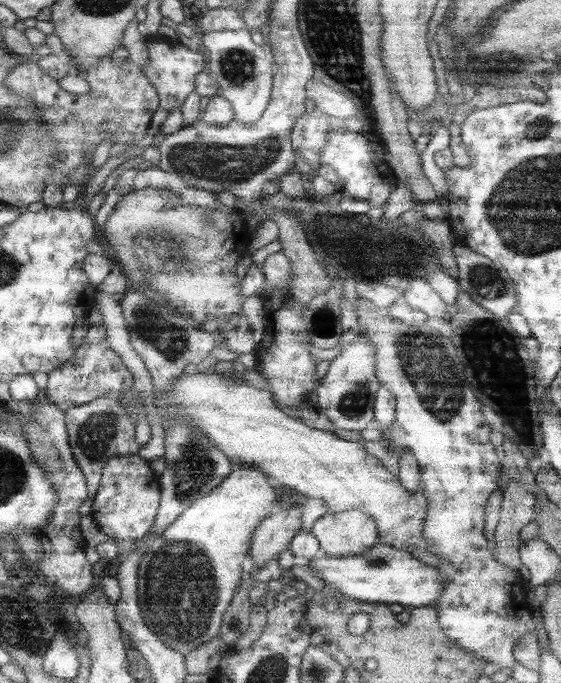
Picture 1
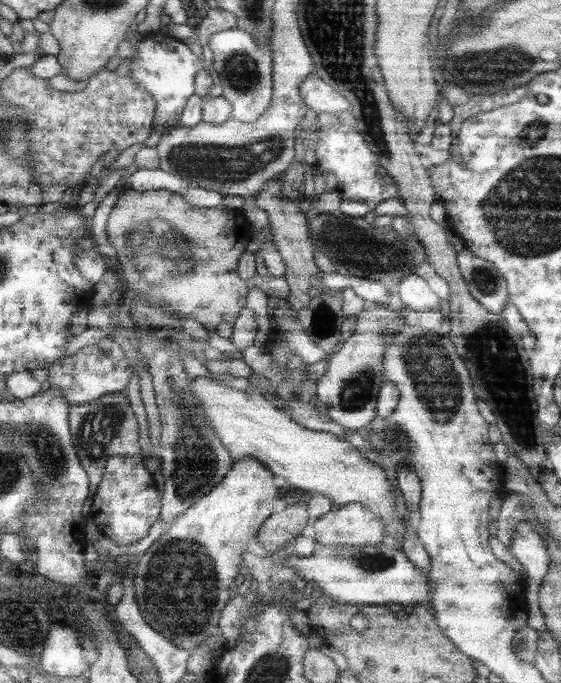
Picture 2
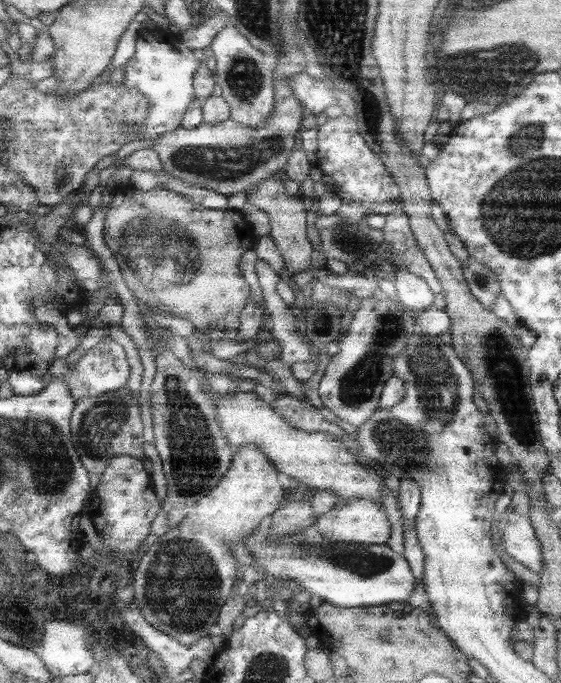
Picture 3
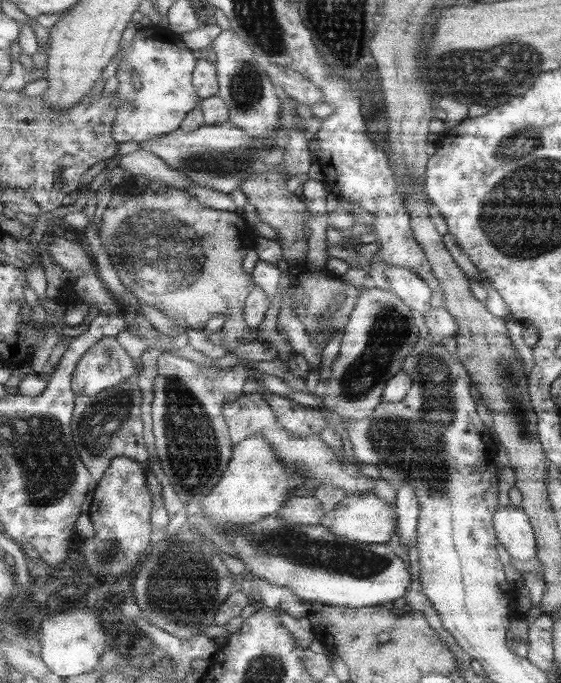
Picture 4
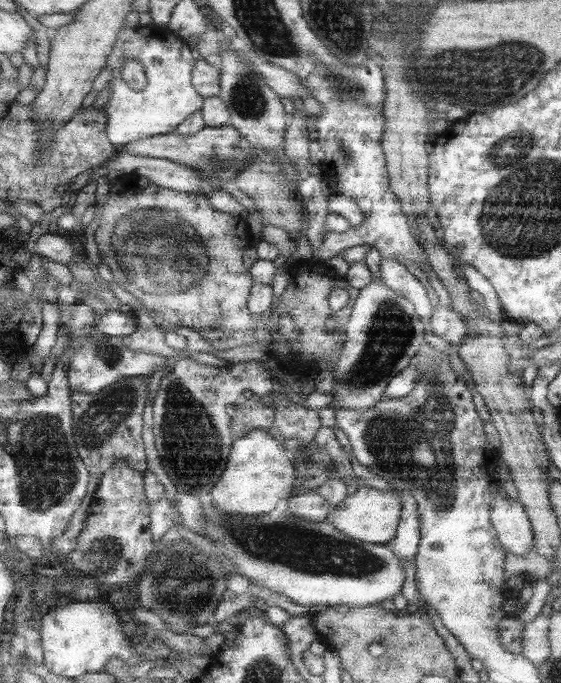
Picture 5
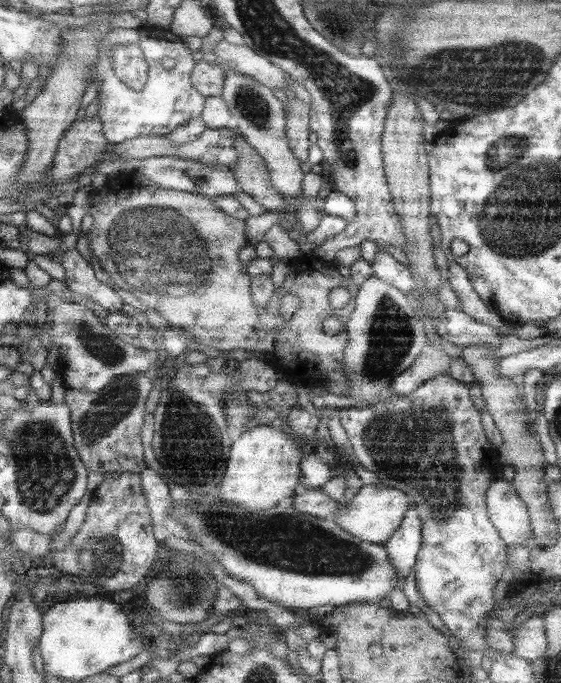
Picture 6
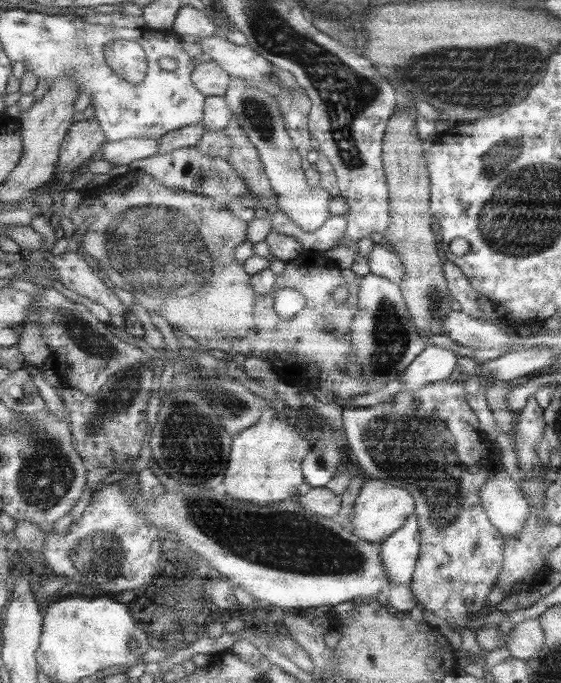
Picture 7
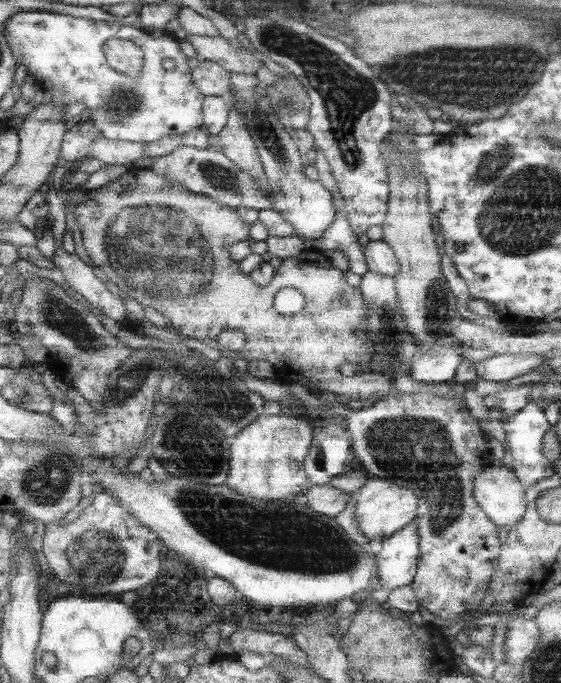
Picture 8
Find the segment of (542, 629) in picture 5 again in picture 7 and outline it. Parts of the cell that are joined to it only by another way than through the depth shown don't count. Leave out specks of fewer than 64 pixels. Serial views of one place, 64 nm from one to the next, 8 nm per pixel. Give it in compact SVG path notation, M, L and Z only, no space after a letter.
M537 620L519 622L513 625L505 638L505 647L511 658L527 662L541 650L543 636L543 630Z

